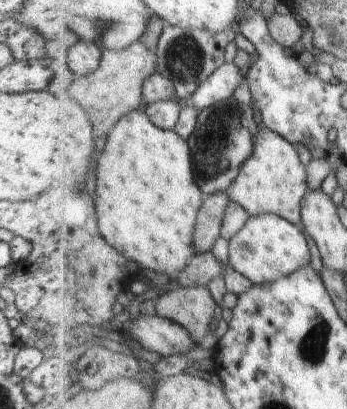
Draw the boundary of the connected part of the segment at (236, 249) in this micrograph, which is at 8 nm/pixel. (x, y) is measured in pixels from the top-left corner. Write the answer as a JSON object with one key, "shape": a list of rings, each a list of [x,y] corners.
{"shape":[[[278,214],[254,216],[230,243],[231,267],[254,284],[280,281],[313,263],[313,249],[305,231]]]}

